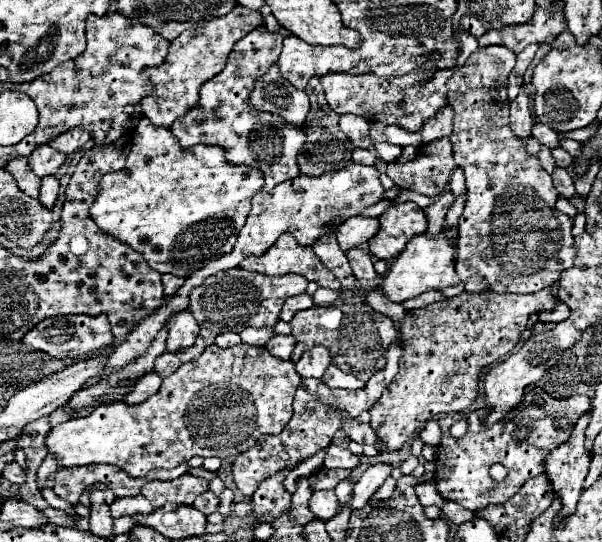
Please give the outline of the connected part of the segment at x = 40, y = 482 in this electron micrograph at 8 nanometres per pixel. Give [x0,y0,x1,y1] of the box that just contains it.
[37,456,59,490]

